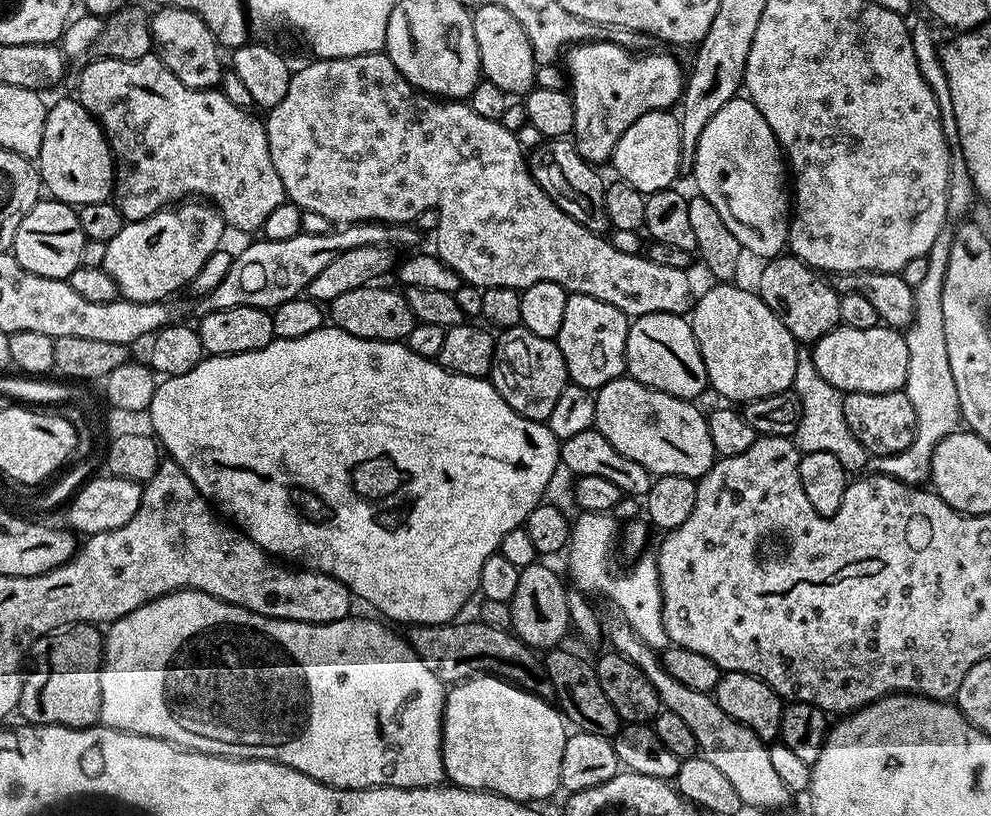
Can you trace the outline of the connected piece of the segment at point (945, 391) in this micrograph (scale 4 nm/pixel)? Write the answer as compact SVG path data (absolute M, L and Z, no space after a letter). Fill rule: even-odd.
M946 226L940 231L938 238L934 238L934 246L927 254L926 275L912 294L914 298L912 323L904 332L908 365L902 391L910 398L910 406L914 406L916 437L906 450L893 456L878 456L874 460L877 473L893 476L895 480L901 480L903 484L909 486L923 485L929 479L936 444L957 431L961 423L958 390L954 386L954 374L950 370L950 358L946 354L946 326L942 322L942 286L946 266L950 262L952 233L953 229Z

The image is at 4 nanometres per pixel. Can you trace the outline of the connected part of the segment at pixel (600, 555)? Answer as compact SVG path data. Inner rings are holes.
M580 512L572 524L572 535L568 541L568 572L576 583L575 591L580 594L591 594L593 597L604 595L616 603L619 615L653 650L669 647L670 641L664 623L660 617L662 594L660 593L660 575L655 555L644 554L635 561L629 572L620 572L617 576L608 573L608 551L612 548L612 535L617 535L618 524L606 512Z

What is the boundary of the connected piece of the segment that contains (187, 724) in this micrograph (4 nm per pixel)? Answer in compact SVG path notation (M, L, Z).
M177 590L166 596L157 596L121 620L112 621L107 629L104 663L100 669L100 724L105 728L117 728L120 732L167 740L178 748L205 752L211 756L231 756L238 760L273 760L318 782L333 784L335 788L435 788L443 785L446 777L440 739L446 686L438 678L428 675L426 666L422 666L403 635L395 636L387 628L387 623L376 620L349 618L329 624L307 624L263 616L248 608L228 604L217 596L195 590Z

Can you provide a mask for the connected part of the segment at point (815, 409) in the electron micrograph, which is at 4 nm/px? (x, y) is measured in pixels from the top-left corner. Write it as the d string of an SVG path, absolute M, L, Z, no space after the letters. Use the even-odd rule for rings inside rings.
M802 352L797 355L792 385L793 393L799 398L800 404L799 424L792 437L797 451L802 454L832 453L841 462L845 472L858 474L865 471L867 462L868 465L870 462L870 453L853 437L846 425L844 394L818 374L809 353Z

